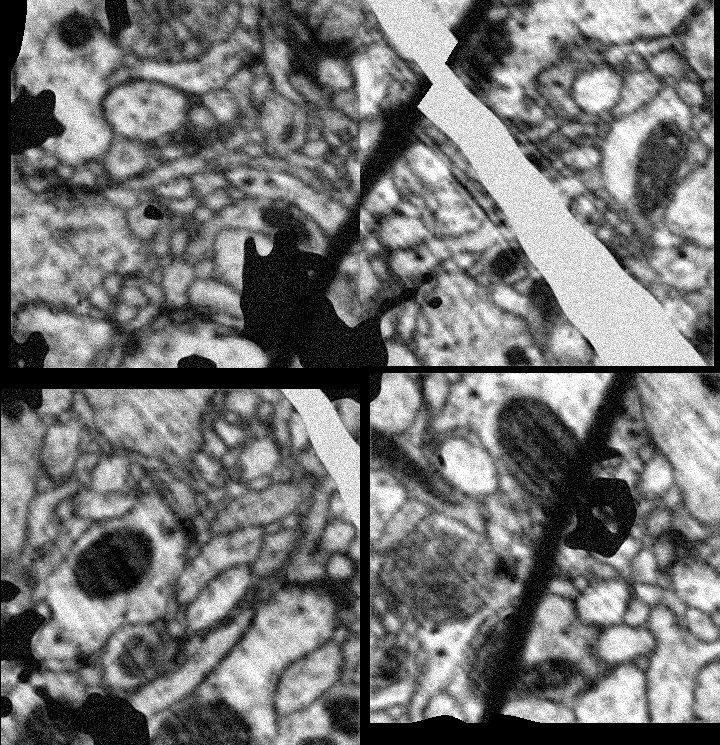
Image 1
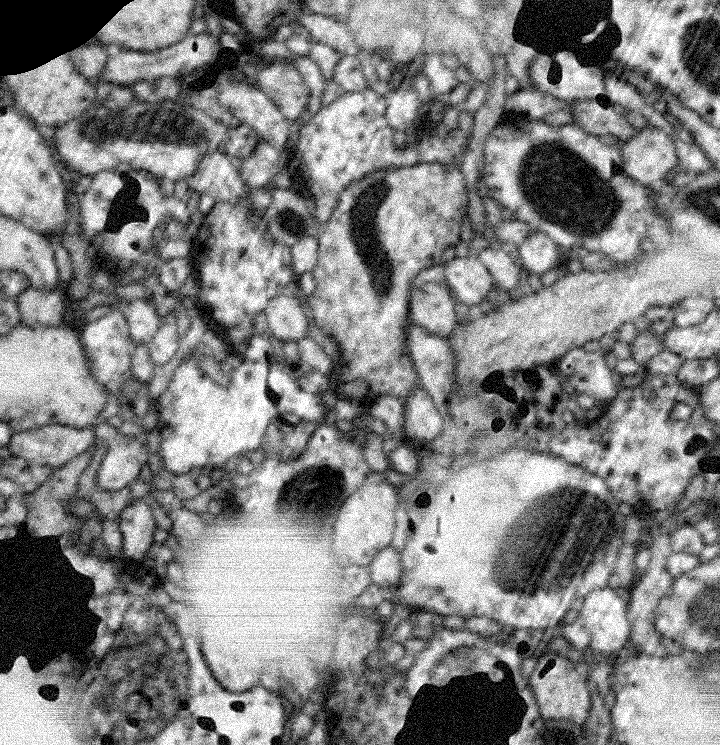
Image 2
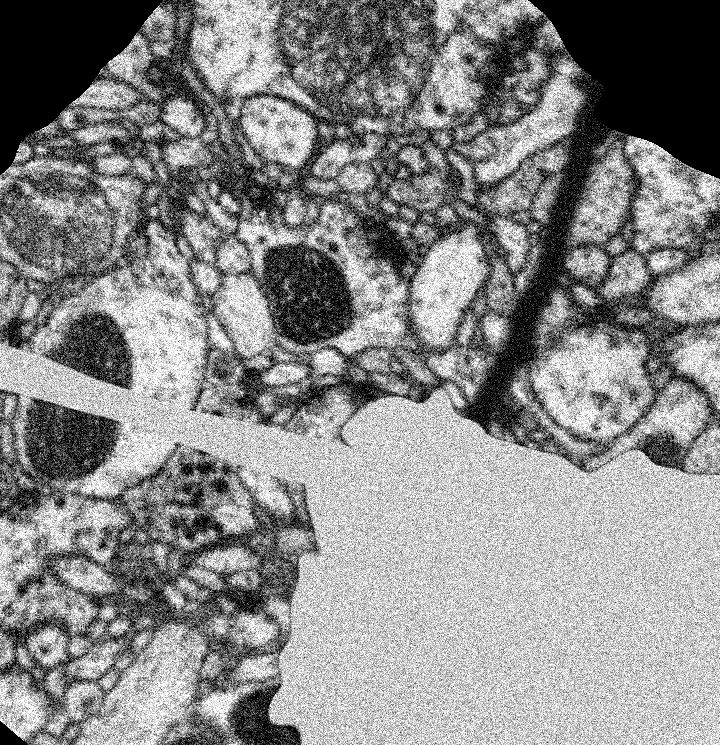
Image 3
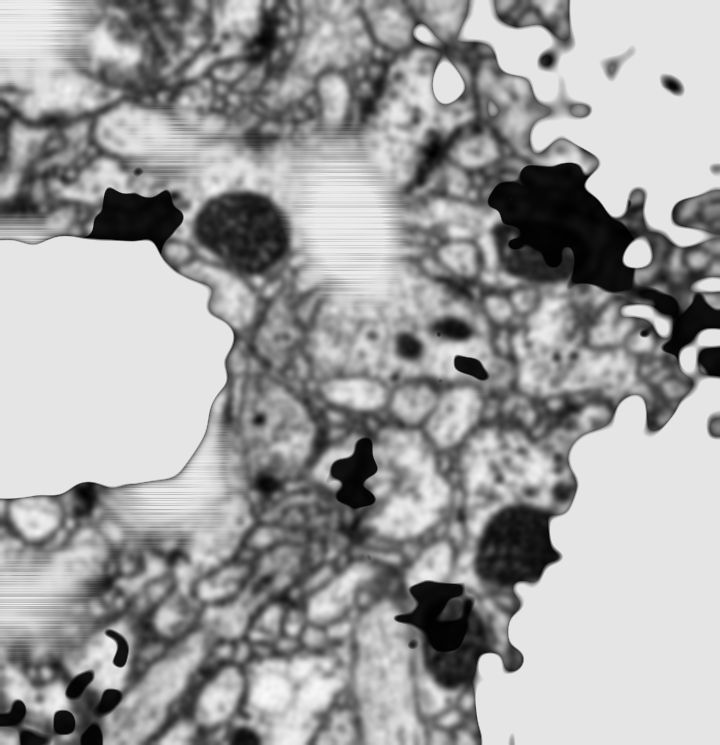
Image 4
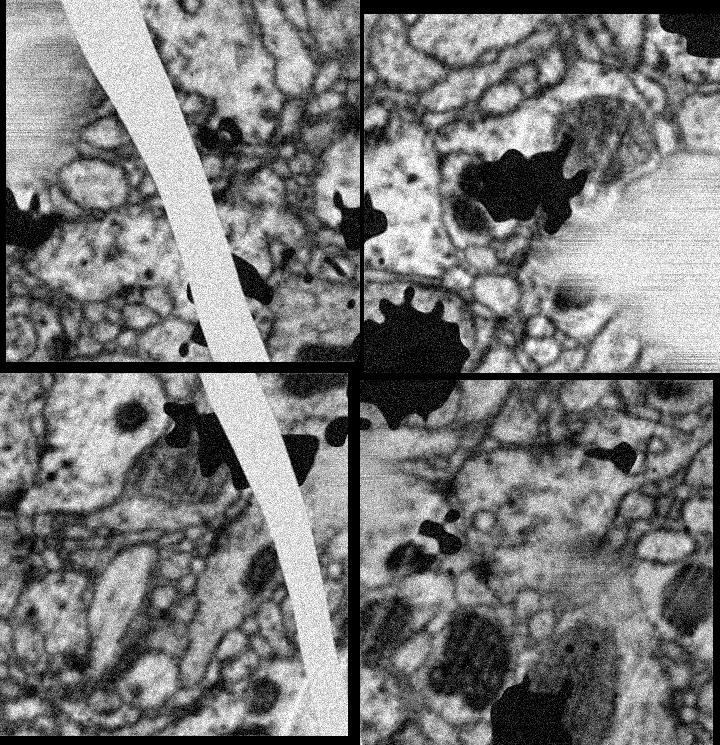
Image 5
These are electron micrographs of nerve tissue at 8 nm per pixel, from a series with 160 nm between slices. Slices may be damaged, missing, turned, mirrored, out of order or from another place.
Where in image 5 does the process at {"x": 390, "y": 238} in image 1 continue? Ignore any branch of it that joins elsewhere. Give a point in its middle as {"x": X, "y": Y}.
{"x": 503, "y": 295}

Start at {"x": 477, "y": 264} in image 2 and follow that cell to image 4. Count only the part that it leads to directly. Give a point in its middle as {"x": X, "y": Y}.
{"x": 459, "y": 412}

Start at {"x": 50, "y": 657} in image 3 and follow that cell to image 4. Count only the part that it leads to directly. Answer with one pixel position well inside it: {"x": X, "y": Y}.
{"x": 266, "y": 627}

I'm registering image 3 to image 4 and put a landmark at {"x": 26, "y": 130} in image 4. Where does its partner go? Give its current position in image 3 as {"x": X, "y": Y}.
{"x": 197, "y": 56}

